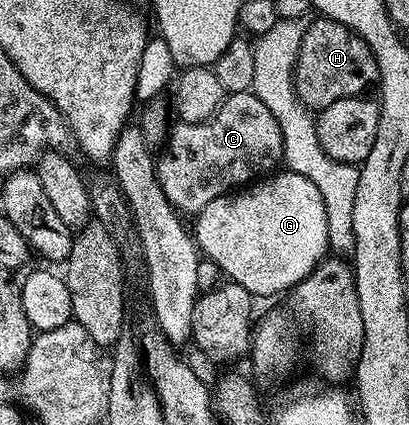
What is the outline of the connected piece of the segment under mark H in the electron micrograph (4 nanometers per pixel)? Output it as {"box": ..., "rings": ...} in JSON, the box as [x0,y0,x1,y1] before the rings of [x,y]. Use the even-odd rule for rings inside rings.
{"box":[295,18,379,110],"rings":[[[326,18],[312,19],[306,25],[299,57],[295,63],[295,89],[303,103],[312,110],[322,110],[333,106],[333,102],[341,102],[341,98],[361,96],[368,91],[367,87],[374,85],[379,78],[379,67],[375,55],[369,46],[353,30],[349,30],[341,22]]]}

